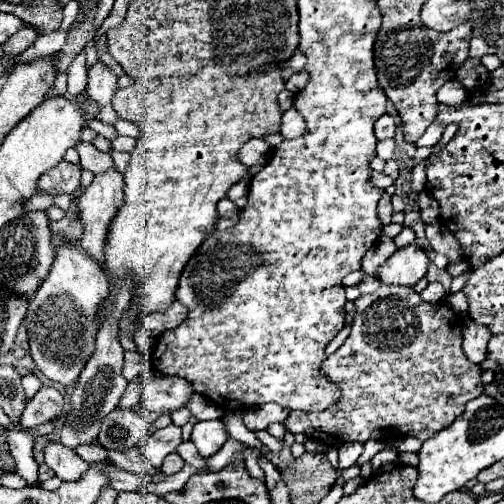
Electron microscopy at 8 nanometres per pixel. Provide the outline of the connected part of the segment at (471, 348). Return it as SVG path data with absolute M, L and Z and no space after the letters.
M466 319L464 327L464 353L472 363L480 365L486 359L486 345L492 335L488 327L482 327L472 319Z

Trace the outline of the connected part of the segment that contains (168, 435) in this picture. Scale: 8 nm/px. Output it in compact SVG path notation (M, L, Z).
M168 425L164 429L158 429L154 435L148 437L146 445L144 445L144 453L146 453L146 459L160 467L162 459L170 453L176 451L176 447L182 443L182 427L178 425Z

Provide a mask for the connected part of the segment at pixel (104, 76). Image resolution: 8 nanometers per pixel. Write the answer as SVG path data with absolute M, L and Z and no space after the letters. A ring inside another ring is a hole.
M96 61L96 65L88 67L88 95L100 103L100 111L98 111L98 119L102 123L116 123L118 115L112 109L112 97L118 91L118 83L116 83L116 75L110 71L110 67L106 67L102 61Z

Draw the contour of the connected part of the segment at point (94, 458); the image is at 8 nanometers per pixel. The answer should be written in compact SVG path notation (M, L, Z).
M90 443L90 445L80 445L74 449L86 463L98 463L104 461L108 457L108 451L104 447L100 447L98 443Z

